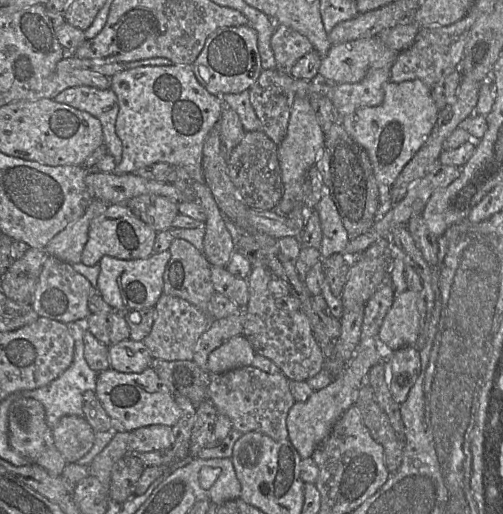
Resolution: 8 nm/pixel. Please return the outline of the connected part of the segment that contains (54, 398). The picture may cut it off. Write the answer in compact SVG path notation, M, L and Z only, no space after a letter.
M72 322L68 323L67 326L74 339L74 359L72 364L58 378L48 385L22 392L25 397L36 399L42 403L45 409L47 424L51 429L53 429L58 421L64 416L75 415L84 417L82 400L83 393L88 390L95 392L96 389L98 372L89 367L84 357L84 322Z

